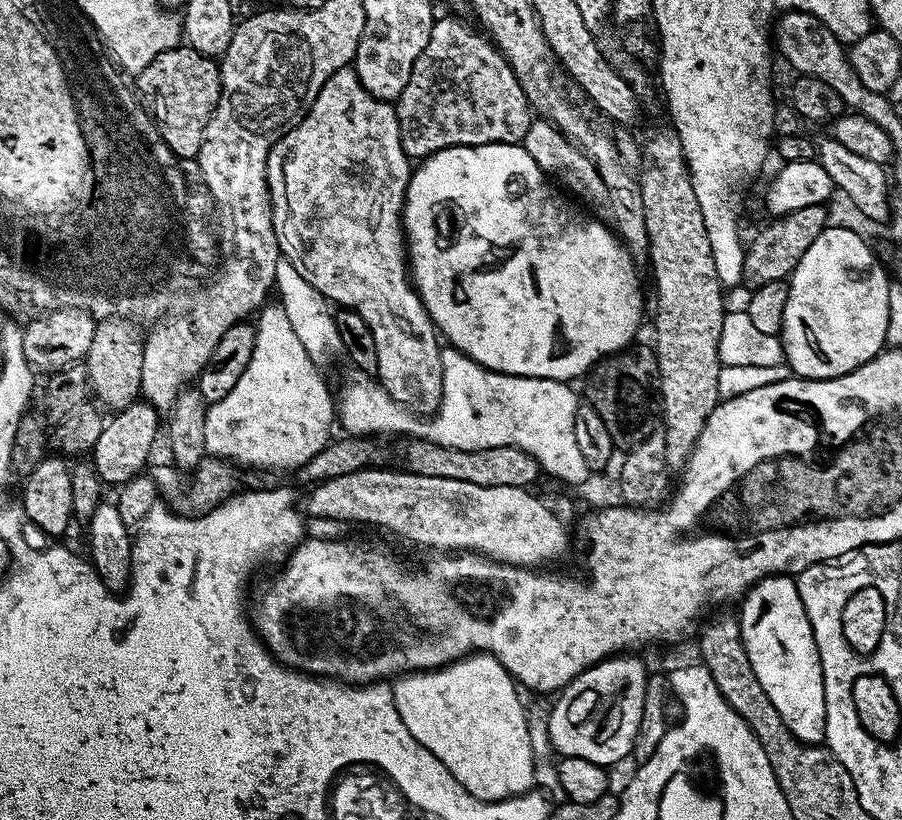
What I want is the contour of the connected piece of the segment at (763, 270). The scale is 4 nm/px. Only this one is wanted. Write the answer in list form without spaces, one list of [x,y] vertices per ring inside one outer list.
[[[807,204],[793,212],[785,212],[772,218],[772,221],[757,234],[752,240],[752,245],[747,245],[744,253],[744,274],[743,283],[749,284],[749,289],[755,290],[766,286],[775,280],[784,280],[795,268],[798,262],[802,262],[802,254],[810,250],[811,244],[818,239],[818,234],[822,234],[824,229],[829,227],[827,207],[824,204]]]

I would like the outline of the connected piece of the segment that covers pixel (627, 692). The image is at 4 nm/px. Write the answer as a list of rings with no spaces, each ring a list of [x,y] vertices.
[[[626,654],[601,660],[593,667],[585,668],[557,693],[557,700],[546,717],[549,745],[557,755],[585,758],[607,768],[631,755],[641,725],[646,682],[650,675],[645,664],[634,656]]]

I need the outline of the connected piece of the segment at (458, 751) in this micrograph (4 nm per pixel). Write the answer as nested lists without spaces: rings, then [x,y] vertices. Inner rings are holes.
[[[478,652],[469,654],[461,659],[453,660],[451,664],[445,664],[441,667],[431,670],[417,670],[401,675],[399,679],[391,685],[392,700],[396,703],[400,710],[402,722],[410,730],[410,734],[416,737],[416,740],[426,751],[434,754],[446,766],[446,770],[450,770],[450,774],[454,774],[454,778],[458,778],[458,782],[462,782],[462,786],[466,786],[466,790],[476,800],[491,802],[494,800],[510,800],[514,796],[522,796],[526,792],[533,791],[534,781],[536,778],[536,769],[538,767],[538,757],[532,751],[532,743],[530,742],[530,730],[528,729],[530,717],[524,713],[524,704],[520,701],[518,685],[513,680],[510,673],[497,662],[493,656],[489,656],[487,652]],[[452,712],[456,712],[456,733],[452,736]]]

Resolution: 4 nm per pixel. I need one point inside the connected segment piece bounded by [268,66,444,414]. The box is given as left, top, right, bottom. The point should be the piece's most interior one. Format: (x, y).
(338, 194)

